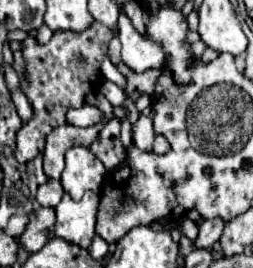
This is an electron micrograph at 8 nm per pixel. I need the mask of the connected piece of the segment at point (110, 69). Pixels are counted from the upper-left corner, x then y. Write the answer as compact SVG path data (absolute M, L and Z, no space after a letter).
M106 56L102 62L101 71L106 80L114 82L122 89L126 86L126 78L117 70L110 61L109 56Z

